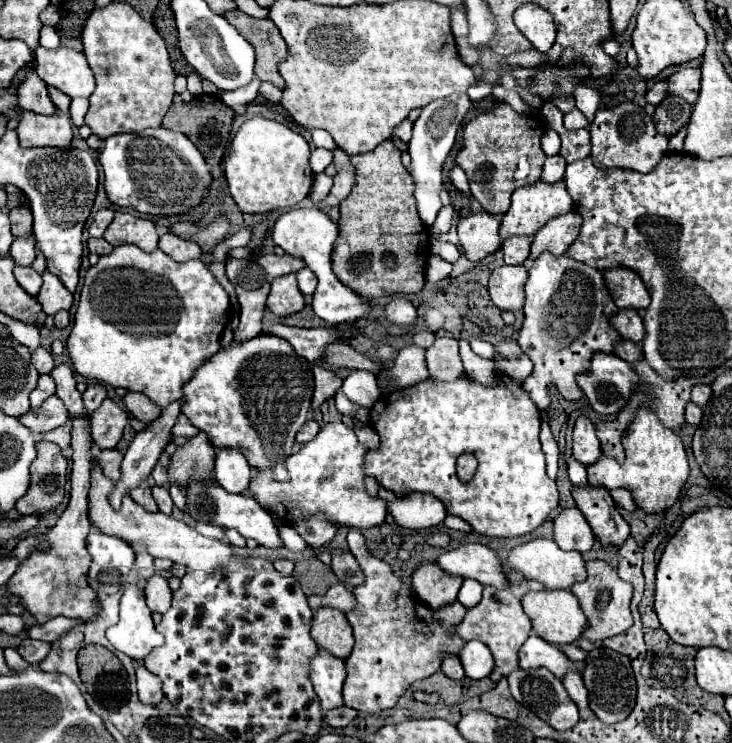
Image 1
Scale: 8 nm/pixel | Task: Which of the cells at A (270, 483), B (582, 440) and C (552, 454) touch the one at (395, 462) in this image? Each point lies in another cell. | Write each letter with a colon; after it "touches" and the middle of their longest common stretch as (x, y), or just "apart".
A: touches (363, 463)
B: apart
C: touches (544, 454)

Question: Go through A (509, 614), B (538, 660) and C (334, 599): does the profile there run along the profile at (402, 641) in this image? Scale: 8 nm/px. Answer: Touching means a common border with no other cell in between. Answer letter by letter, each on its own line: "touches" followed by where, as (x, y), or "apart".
A: touches (457, 625)
B: apart
C: touches (355, 601)

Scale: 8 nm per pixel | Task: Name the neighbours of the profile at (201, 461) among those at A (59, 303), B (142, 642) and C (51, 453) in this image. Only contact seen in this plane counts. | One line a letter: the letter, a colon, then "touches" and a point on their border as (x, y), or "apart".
A: apart
B: apart
C: apart

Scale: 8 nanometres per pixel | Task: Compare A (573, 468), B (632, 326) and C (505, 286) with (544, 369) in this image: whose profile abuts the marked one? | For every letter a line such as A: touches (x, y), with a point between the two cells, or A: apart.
A: apart
B: touches (611, 325)
C: touches (523, 285)

